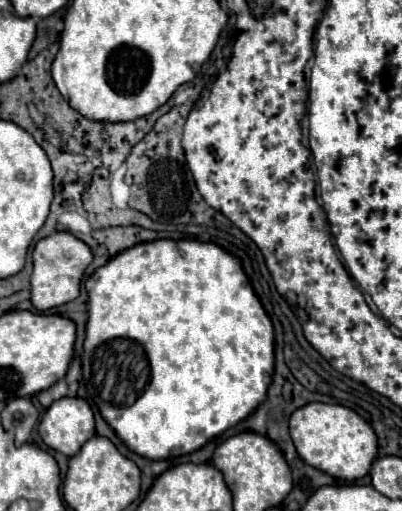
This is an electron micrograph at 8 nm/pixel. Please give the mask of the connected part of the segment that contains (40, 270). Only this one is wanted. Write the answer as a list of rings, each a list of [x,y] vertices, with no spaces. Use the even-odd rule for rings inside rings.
[[[58,231],[44,237],[34,247],[34,273],[32,273],[32,305],[40,311],[74,301],[80,293],[80,283],[86,267],[92,263],[90,247],[68,231]]]

